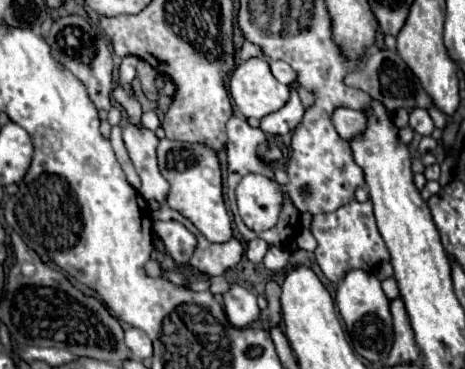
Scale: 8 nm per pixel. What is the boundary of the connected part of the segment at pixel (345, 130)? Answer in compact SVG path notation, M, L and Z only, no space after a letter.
M336 107L332 113L332 123L342 139L352 139L356 133L364 131L366 117L362 111L350 109L350 107Z

